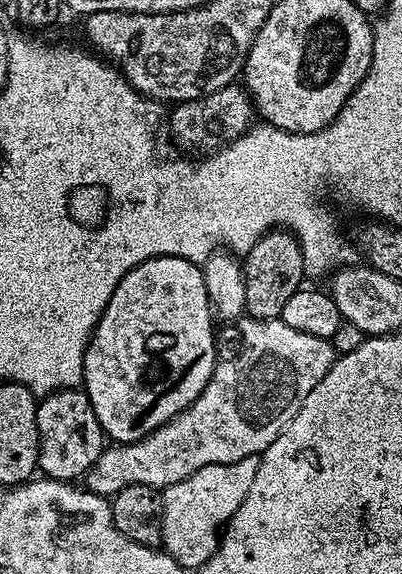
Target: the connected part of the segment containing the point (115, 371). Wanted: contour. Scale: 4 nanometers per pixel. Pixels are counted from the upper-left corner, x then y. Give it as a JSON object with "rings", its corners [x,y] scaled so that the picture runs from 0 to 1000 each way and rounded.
{"rings":[[[400,444],[386,451],[358,455],[338,469],[313,474],[299,497],[289,497],[249,559],[234,568],[234,582],[226,584],[224,599],[214,603],[209,615],[209,650],[204,652],[209,679],[229,706],[229,720],[239,720],[239,733],[249,733],[254,756],[266,767],[281,768],[286,774],[348,768],[358,761],[368,761],[393,744],[405,744],[420,730],[438,728],[450,716],[468,713],[468,706],[478,706],[478,699],[488,699],[488,692],[498,692],[498,685],[507,685],[507,671],[517,671],[537,631],[537,620],[532,620],[532,563],[537,564],[537,556],[522,538],[502,467],[495,460],[473,458],[463,451],[425,444]]]}

